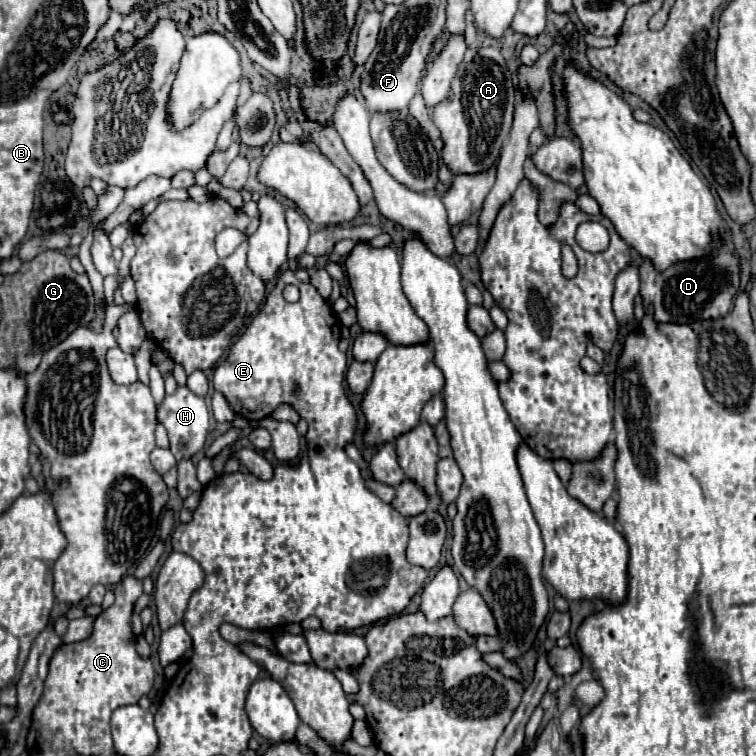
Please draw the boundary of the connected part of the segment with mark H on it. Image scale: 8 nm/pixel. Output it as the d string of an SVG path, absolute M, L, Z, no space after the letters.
M178 385L178 389L172 395L164 397L164 401L158 405L158 421L168 431L170 451L176 457L176 461L188 459L204 447L206 433L208 433L208 419L210 419L210 415L208 415L208 405L206 405L204 397L192 393L186 385Z

